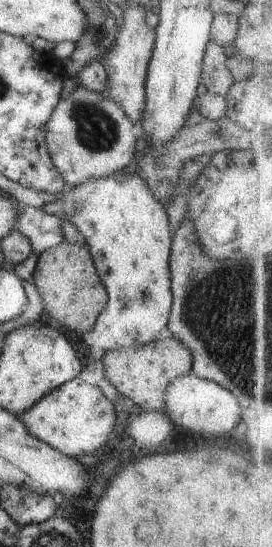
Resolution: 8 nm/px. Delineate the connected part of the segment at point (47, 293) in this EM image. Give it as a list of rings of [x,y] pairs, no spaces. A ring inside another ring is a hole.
[[[63,240],[49,247],[38,255],[30,281],[43,299],[43,313],[50,315],[62,327],[69,327],[78,333],[90,331],[107,304],[105,287],[86,244],[72,244]]]

